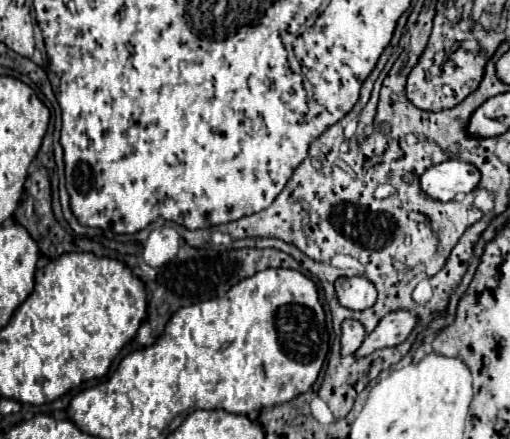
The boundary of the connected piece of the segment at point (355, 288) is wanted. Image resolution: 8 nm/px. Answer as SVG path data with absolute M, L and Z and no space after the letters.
M353 276L353 278L339 278L335 282L335 296L339 304L349 310L367 310L375 304L377 290L367 278Z

